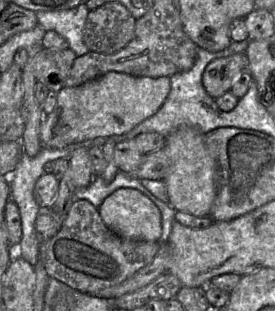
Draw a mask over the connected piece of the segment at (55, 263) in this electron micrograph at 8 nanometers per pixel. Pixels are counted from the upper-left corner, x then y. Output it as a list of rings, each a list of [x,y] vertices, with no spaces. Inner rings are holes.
[[[86,199],[72,203],[61,229],[53,237],[40,240],[40,260],[50,278],[85,294],[118,285],[155,258],[160,242],[131,240],[109,229],[98,208]]]

